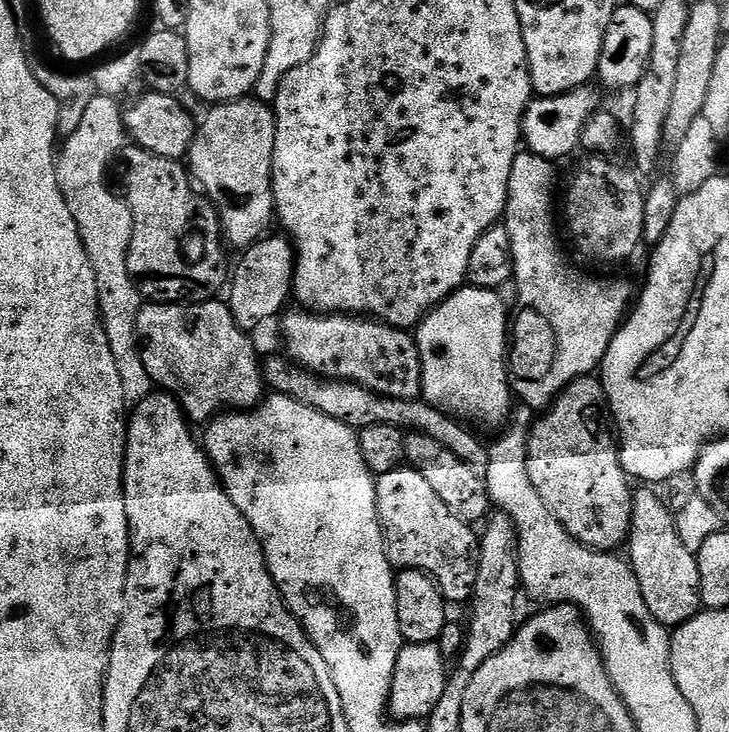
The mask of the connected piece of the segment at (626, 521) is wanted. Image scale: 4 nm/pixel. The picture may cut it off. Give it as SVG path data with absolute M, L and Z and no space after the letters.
M595 375L575 380L556 397L556 403L533 423L528 434L526 470L530 474L530 482L534 482L533 489L542 494L542 502L546 502L554 518L558 518L558 522L579 544L585 544L595 552L615 553L625 547L628 534L632 531L634 488L631 488L630 477L620 461L613 433L608 433L600 425L603 416L606 416L603 383Z

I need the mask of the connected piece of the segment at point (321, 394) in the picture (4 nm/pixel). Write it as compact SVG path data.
M283 355L272 356L265 359L262 364L264 383L273 393L289 396L346 426L357 430L366 426L394 426L402 428L412 434L434 438L443 448L450 450L459 460L466 462L470 470L478 475L487 477L488 474L488 449L487 443L483 444L475 436L471 427L465 426L454 416L447 416L442 409L428 404L422 398L403 400L382 396L378 392L371 392L361 384L352 384L348 380L325 380L322 376L315 376L298 364L289 362Z

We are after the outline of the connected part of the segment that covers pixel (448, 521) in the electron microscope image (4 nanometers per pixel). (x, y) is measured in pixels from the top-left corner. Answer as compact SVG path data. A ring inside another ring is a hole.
M401 466L378 477L376 482L376 505L380 522L384 525L384 542L388 549L388 561L393 569L413 568L424 572L436 581L440 592L449 605L455 606L471 601L472 587L478 578L480 541L473 525L463 524L455 514L438 498L434 486L422 478L422 474L411 466Z

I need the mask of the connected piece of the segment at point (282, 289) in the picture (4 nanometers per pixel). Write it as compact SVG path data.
M283 234L265 235L249 246L240 261L235 261L234 271L230 276L230 287L227 289L226 303L234 314L238 326L253 330L267 320L275 321L285 311L288 296L293 295L296 278L296 249L291 240Z

